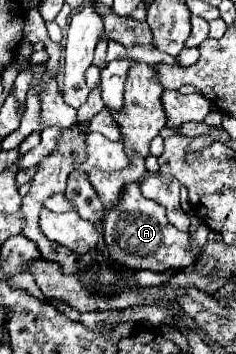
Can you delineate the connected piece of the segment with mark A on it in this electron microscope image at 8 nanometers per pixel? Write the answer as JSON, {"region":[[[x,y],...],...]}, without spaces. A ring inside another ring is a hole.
{"region":[[[129,183],[123,187],[119,195],[119,203],[111,207],[111,213],[119,211],[119,225],[105,225],[103,235],[105,235],[105,245],[109,251],[109,257],[131,271],[183,271],[187,269],[197,257],[187,249],[189,243],[189,233],[183,233],[175,229],[167,217],[163,207],[159,207],[155,201],[149,201],[141,195],[139,183]]]}

